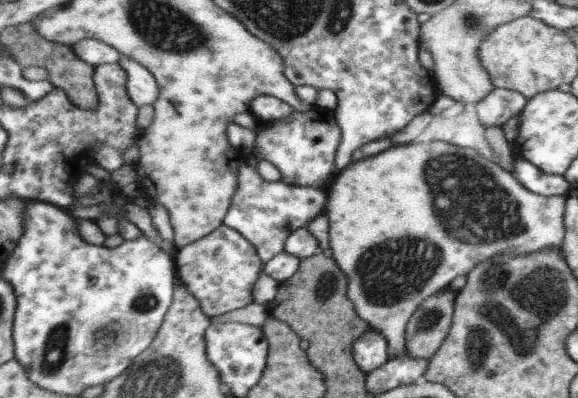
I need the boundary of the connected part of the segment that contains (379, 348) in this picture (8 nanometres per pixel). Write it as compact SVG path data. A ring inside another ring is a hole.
M372 328L354 343L353 355L363 379L387 362L387 347L385 337Z

